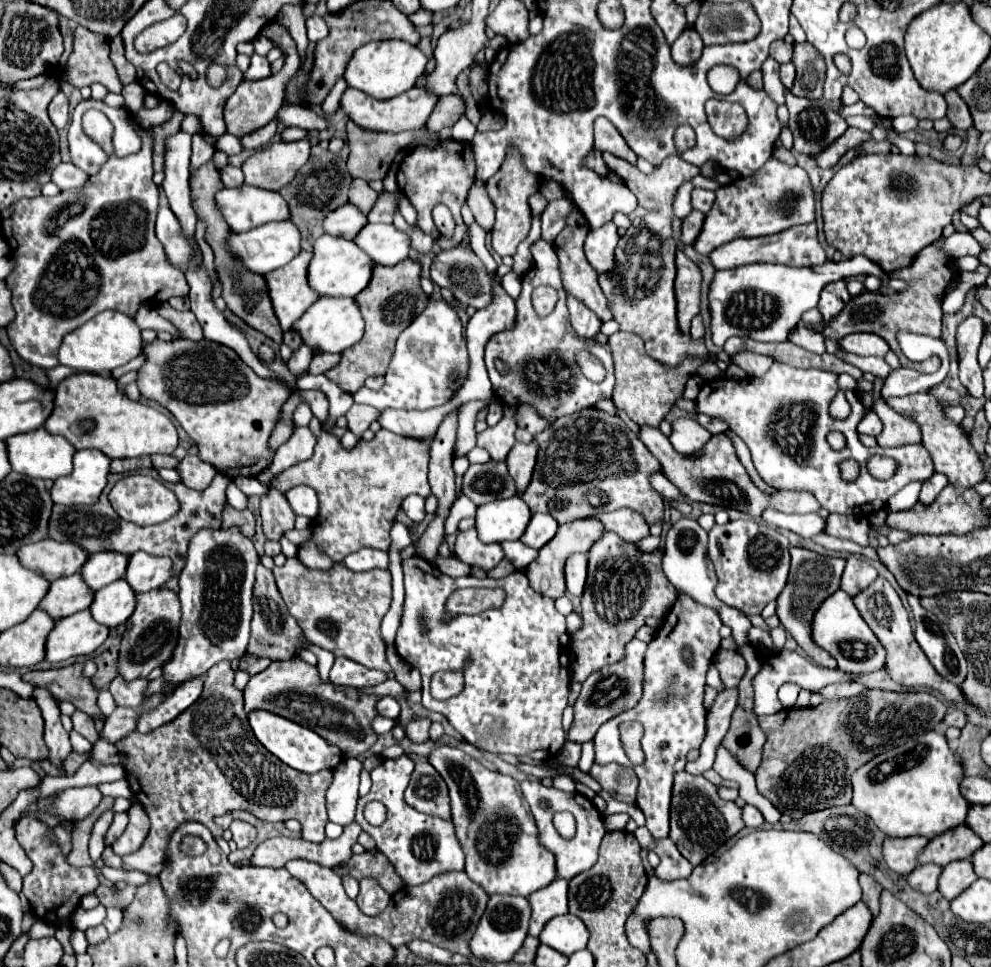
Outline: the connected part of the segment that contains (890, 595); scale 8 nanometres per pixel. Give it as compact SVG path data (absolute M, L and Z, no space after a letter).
M879 577L875 583L871 583L853 601L859 607L859 613L865 619L865 623L869 625L869 629L875 633L875 637L885 647L885 651L887 651L885 671L893 681L897 681L905 687L933 687L933 689L941 691L953 703L963 701L961 689L953 687L953 683L945 683L945 679L941 679L941 675L937 675L937 671L933 671L933 665L929 663L929 659L925 659L925 653L921 651L921 647L917 647L917 641L913 637L911 625L909 625L907 611L901 603L899 595L895 593L895 589L891 587L891 583L885 577Z

